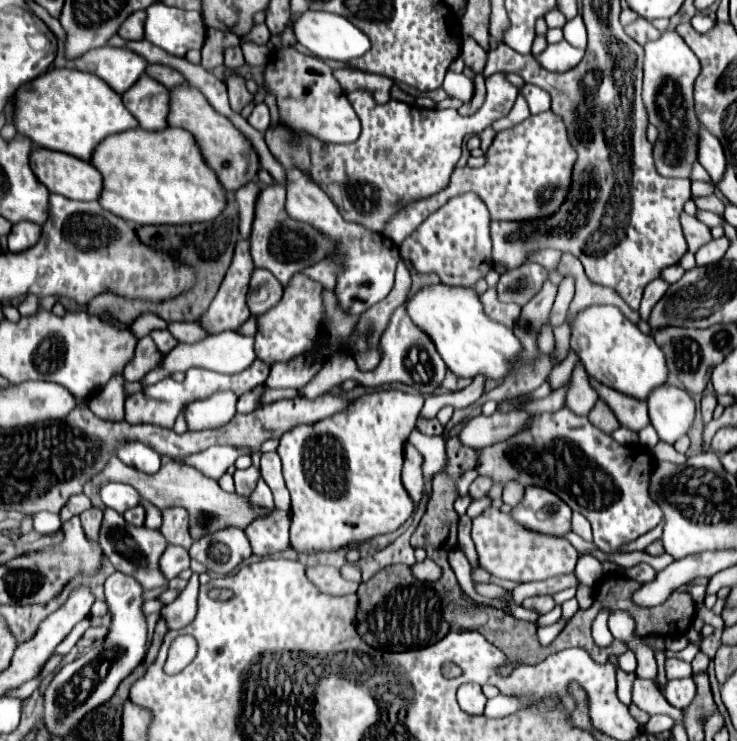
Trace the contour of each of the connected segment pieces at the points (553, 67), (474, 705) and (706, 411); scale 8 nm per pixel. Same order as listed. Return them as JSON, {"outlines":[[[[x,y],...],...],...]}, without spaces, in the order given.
{"outlines":[[[[562,40],[558,44],[550,44],[538,56],[538,62],[550,72],[568,72],[568,68],[574,68],[580,64],[582,56],[584,56],[584,50],[574,48],[572,44]]],[[[462,684],[458,690],[458,704],[464,712],[482,714],[486,706],[486,696],[478,684]]],[[[704,394],[702,396],[702,416],[704,416],[704,422],[710,422],[712,420],[712,412],[716,408],[716,396],[714,394]]]]}

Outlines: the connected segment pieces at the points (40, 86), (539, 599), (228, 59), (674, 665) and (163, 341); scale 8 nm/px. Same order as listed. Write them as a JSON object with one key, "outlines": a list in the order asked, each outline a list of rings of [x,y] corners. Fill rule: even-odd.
{"outlines":[[[[56,68],[24,84],[16,92],[16,130],[36,146],[60,150],[90,162],[96,146],[118,132],[138,128],[138,120],[126,110],[122,98],[98,76],[76,68]]],[[[534,596],[534,598],[526,598],[524,600],[524,608],[532,608],[532,610],[536,610],[540,614],[550,612],[554,606],[556,604],[554,604],[554,600],[550,596]]],[[[236,46],[236,48],[224,48],[224,64],[230,70],[236,70],[236,68],[240,68],[244,64],[244,56],[242,56],[240,46]]],[[[666,658],[666,664],[664,664],[664,670],[666,670],[666,678],[684,678],[684,676],[692,676],[692,668],[688,662],[684,660],[678,660],[678,658]]],[[[152,330],[150,336],[152,336],[154,344],[158,346],[158,350],[160,350],[162,354],[168,354],[168,352],[178,344],[178,342],[172,338],[172,334],[170,334],[168,330]]]]}

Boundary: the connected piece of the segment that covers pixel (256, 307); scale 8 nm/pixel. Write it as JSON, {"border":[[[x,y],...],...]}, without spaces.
{"border":[[[254,270],[248,290],[248,308],[252,314],[260,316],[268,308],[276,306],[282,300],[284,286],[266,270]]]}

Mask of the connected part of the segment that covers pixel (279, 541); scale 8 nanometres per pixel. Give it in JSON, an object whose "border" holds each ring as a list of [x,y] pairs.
{"border":[[[274,509],[268,516],[255,520],[246,528],[252,552],[256,556],[268,556],[286,550],[290,528],[290,514]]]}

